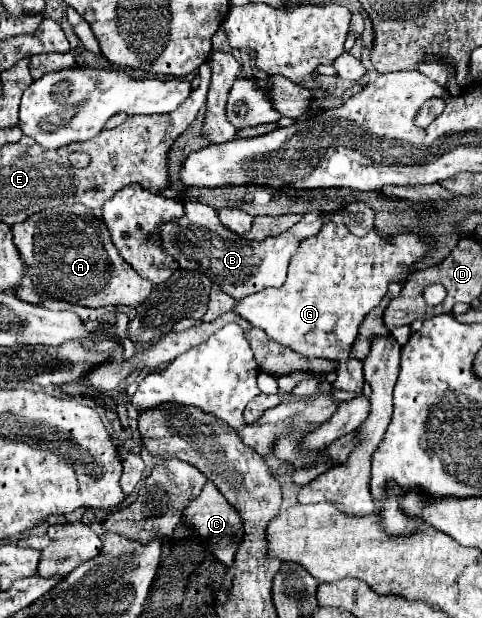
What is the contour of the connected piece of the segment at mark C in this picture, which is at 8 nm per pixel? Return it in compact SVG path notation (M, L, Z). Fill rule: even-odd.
M206 482L200 496L194 498L188 508L184 510L184 520L196 530L196 536L210 548L210 552L220 560L224 562L226 566L232 566L234 564L234 556L236 556L236 550L238 546L242 544L242 526L244 526L244 520L240 518L240 512L234 510L234 506L222 496L222 492L216 488L214 482Z

